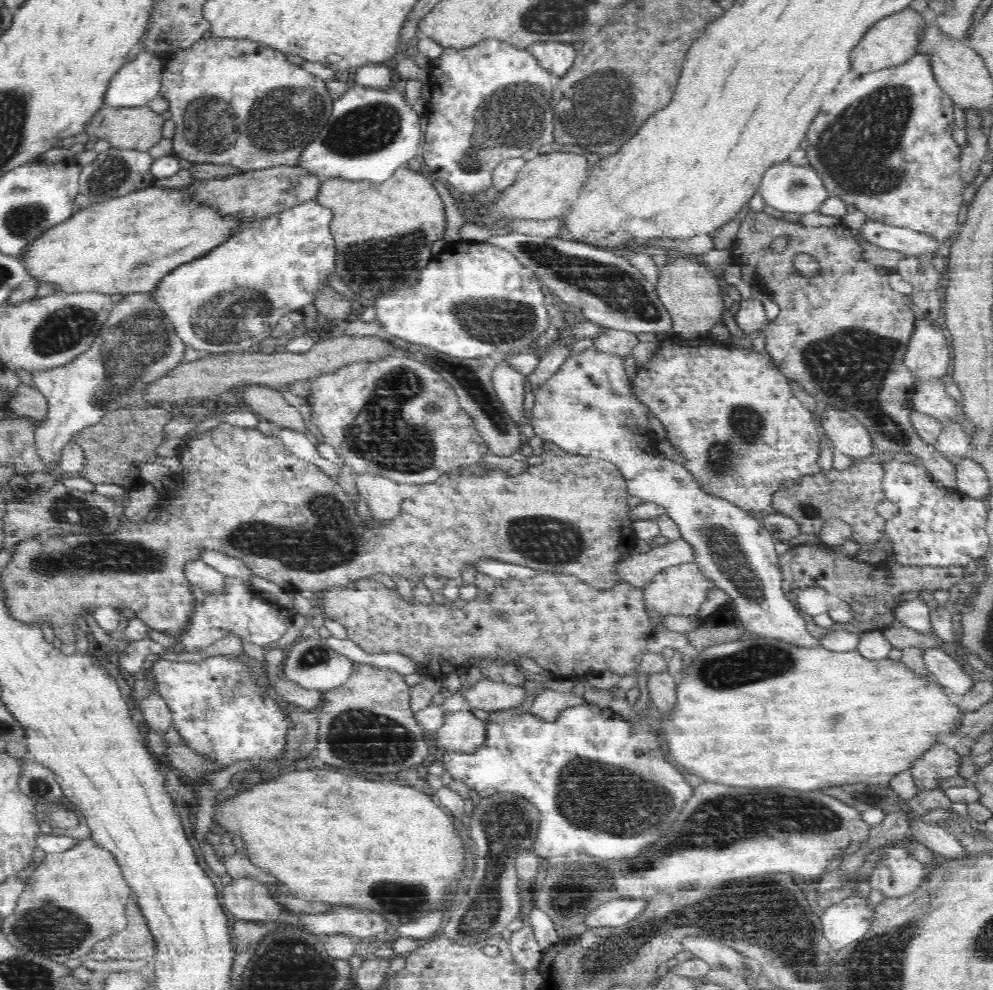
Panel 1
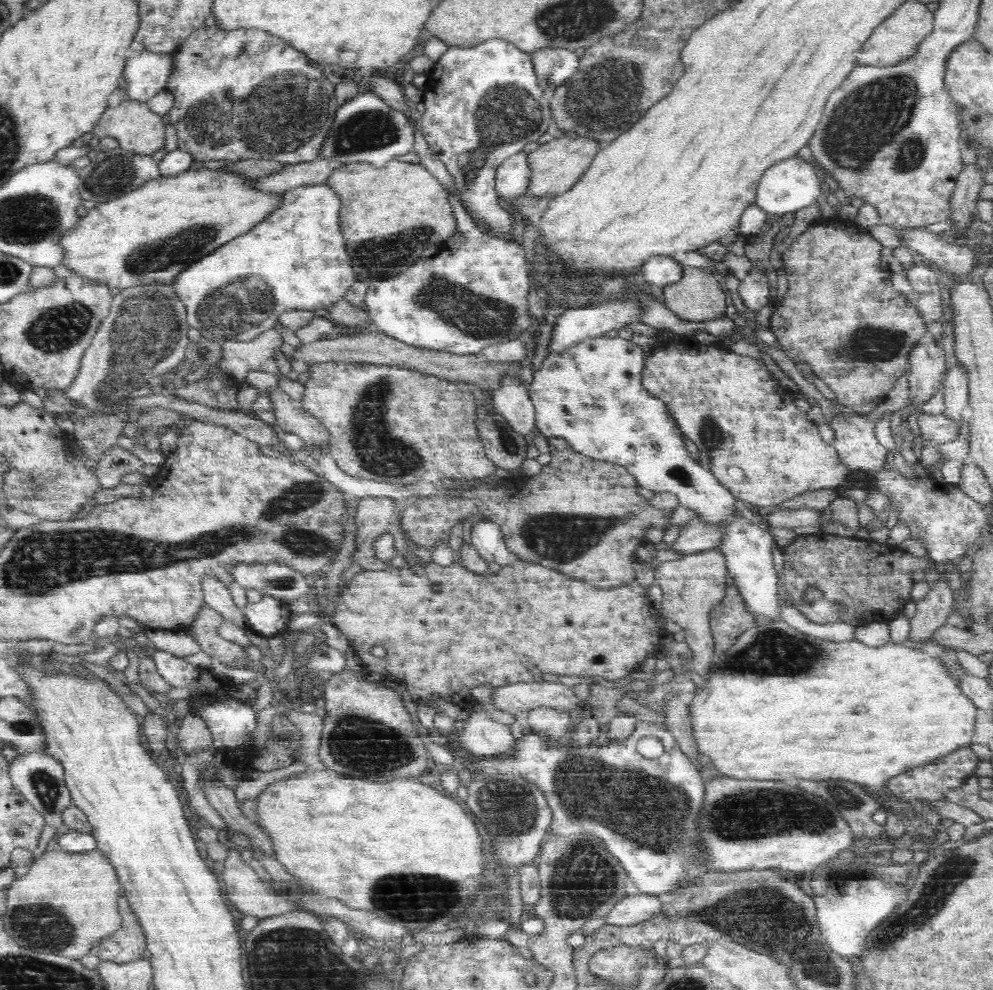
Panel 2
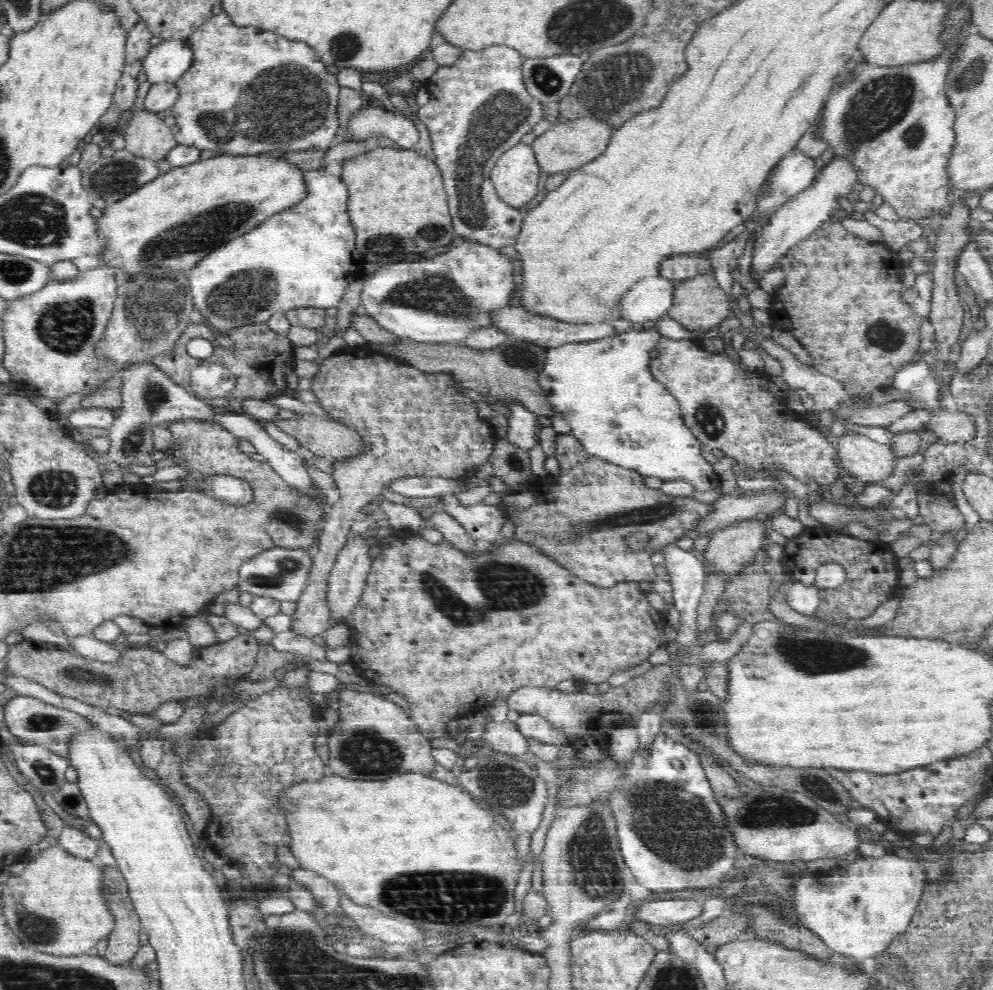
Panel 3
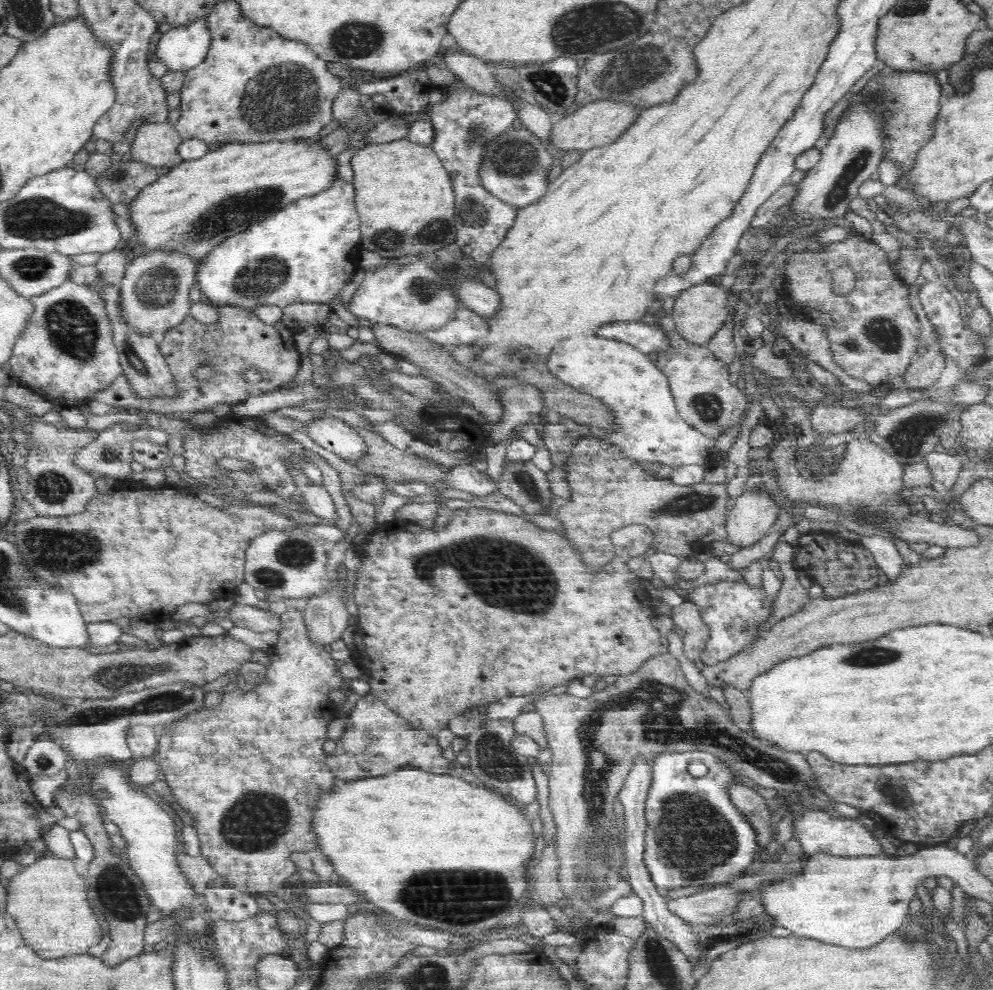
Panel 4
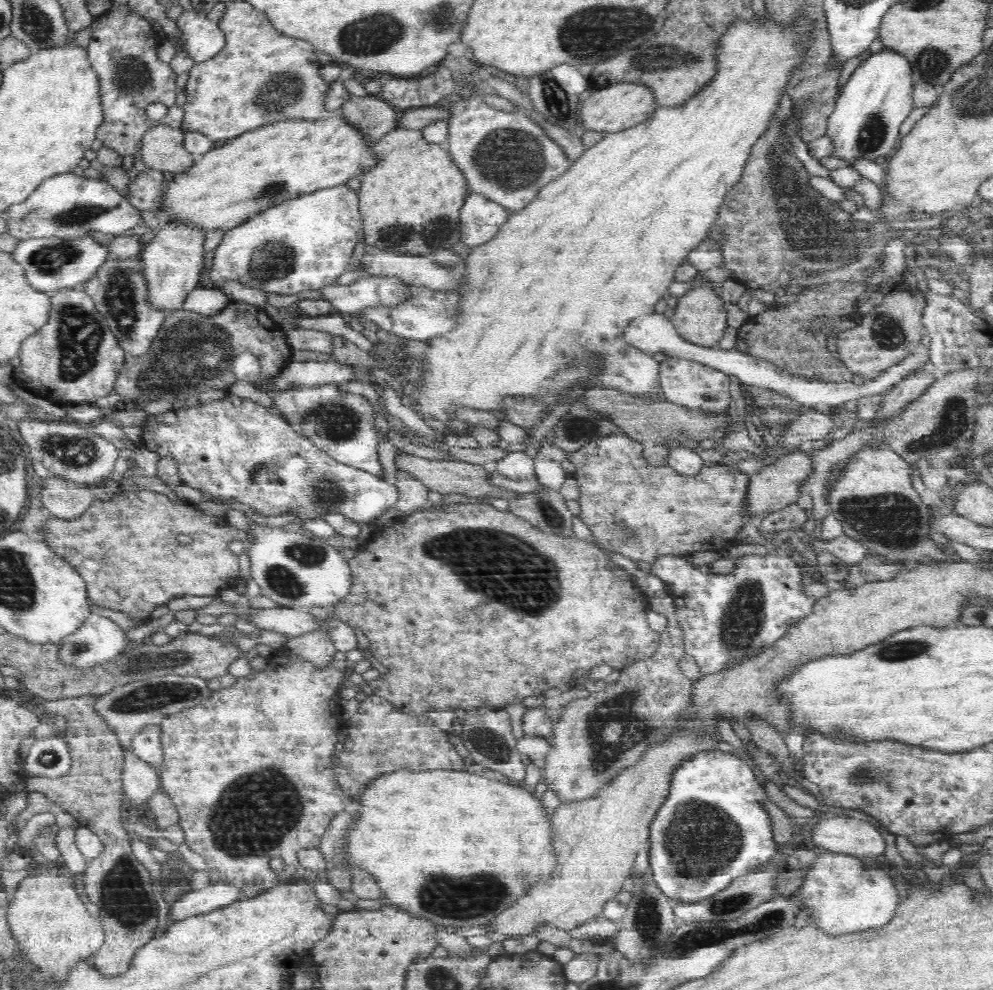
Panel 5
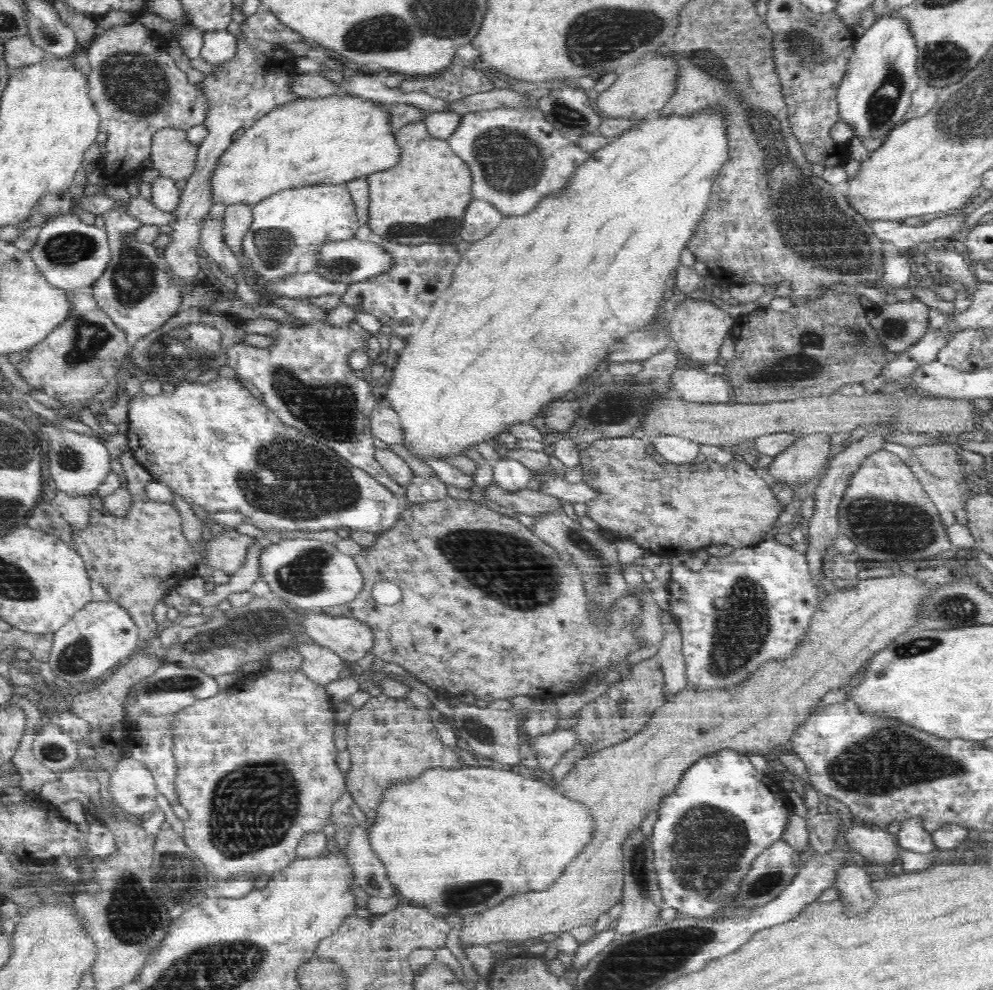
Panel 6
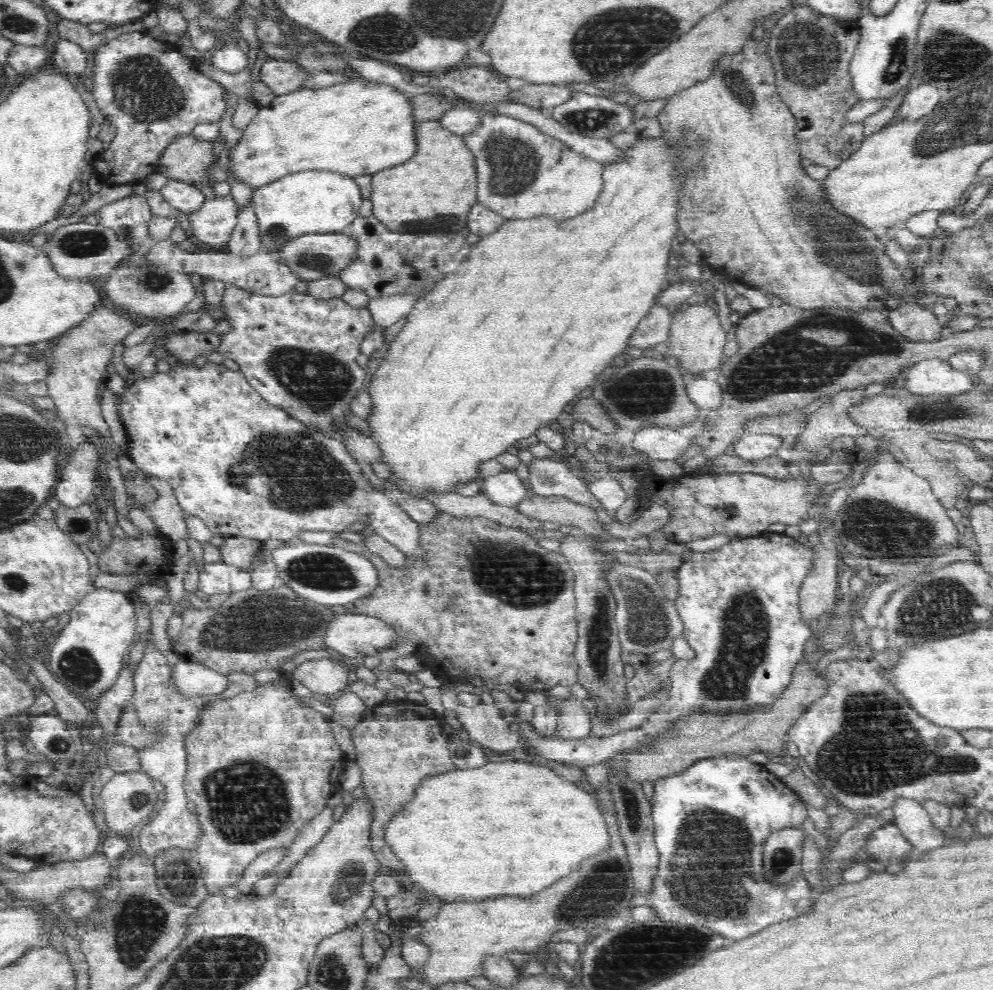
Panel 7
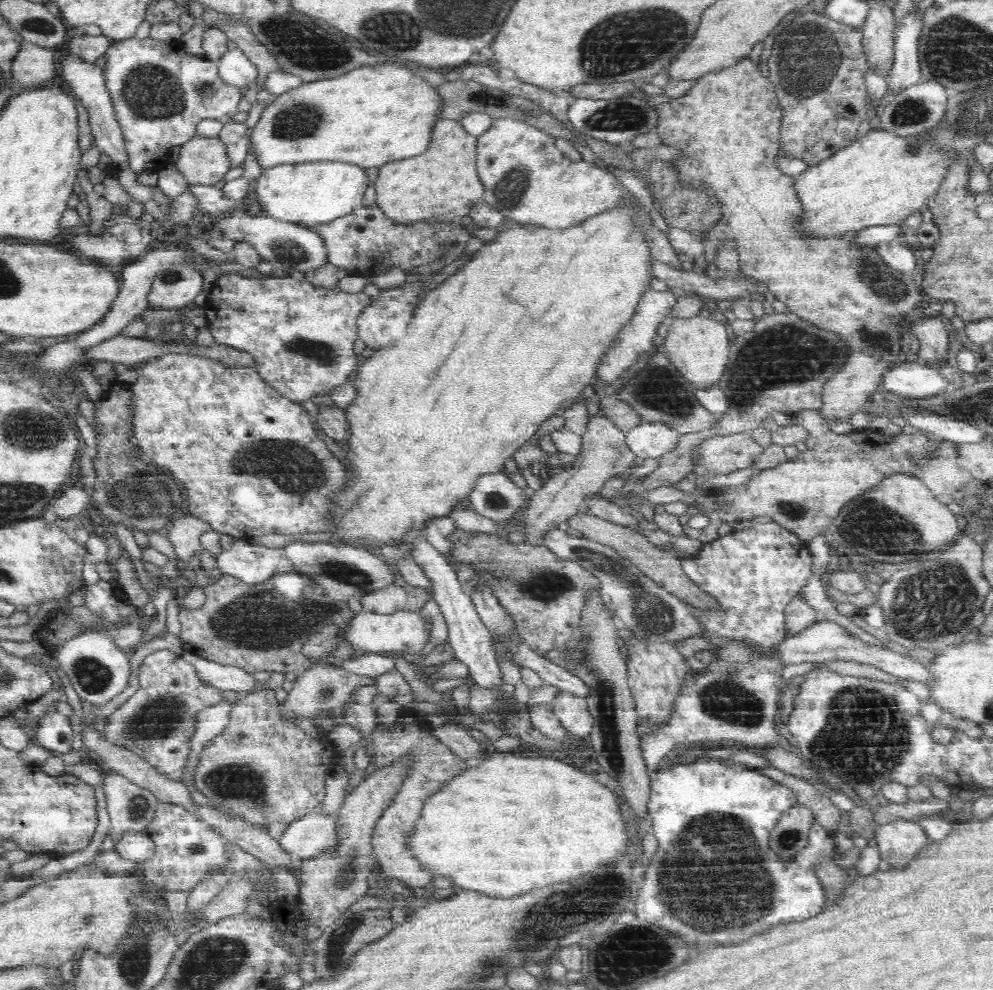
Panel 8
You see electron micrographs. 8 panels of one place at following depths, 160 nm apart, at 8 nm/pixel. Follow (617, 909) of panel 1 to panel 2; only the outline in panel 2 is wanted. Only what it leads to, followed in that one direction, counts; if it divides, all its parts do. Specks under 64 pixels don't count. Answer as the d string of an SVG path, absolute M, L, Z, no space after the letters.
M638 894L621 898L605 917L608 925L630 926L648 920L656 912L660 912L660 898L652 894Z

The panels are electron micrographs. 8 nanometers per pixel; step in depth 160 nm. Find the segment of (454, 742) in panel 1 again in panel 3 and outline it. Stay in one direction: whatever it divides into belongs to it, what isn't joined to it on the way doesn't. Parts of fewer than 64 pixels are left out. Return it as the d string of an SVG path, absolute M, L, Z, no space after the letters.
M490 721L477 740L477 744L487 744L489 748L498 752L505 752L513 756L518 756L529 752L527 738L524 736L512 721Z

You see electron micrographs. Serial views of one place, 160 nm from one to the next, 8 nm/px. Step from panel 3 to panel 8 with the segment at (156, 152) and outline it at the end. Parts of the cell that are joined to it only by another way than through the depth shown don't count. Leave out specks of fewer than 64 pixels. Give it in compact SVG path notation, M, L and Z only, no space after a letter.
M195 135L182 145L173 163L188 185L214 185L223 180L230 169L224 143L217 137Z

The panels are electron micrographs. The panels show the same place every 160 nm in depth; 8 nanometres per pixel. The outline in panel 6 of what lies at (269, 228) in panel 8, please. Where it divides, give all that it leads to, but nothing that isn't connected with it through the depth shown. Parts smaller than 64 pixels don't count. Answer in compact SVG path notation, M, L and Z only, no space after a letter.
M356 237L350 238L350 240L332 240L332 242L326 242L320 246L320 252L318 252L318 270L316 273L330 280L331 282L352 285L361 281L369 280L372 276L378 276L382 272L390 270L392 266L392 255L386 253L382 246L371 238L367 241L360 241Z

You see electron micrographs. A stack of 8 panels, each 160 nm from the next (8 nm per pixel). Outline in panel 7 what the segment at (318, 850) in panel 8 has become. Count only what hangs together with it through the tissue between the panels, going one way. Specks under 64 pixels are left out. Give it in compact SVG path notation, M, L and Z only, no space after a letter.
M272 848L257 856L250 865L244 869L243 876L237 882L236 886L244 894L251 894L254 884L268 873L273 873L281 858L287 853L288 848Z

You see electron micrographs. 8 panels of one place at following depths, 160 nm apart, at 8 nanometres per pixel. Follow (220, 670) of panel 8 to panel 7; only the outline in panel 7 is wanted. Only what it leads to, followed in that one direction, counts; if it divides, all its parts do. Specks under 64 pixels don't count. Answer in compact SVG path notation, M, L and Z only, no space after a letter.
M180 658L171 670L171 684L178 694L197 699L220 694L226 690L228 679L204 664Z

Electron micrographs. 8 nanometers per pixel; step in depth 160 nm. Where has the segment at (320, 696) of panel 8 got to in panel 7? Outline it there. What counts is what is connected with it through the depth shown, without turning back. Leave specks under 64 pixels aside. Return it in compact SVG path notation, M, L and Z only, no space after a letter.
M324 657L303 662L291 676L300 680L308 690L326 695L342 694L352 680L352 674L344 666Z

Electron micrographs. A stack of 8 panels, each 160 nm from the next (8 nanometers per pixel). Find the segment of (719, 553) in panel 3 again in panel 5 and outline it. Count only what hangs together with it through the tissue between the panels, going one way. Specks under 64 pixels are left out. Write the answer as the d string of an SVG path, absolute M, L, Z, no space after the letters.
M809 451L792 452L773 459L748 482L748 514L752 518L764 519L778 510L786 509L800 498L800 484L812 474Z

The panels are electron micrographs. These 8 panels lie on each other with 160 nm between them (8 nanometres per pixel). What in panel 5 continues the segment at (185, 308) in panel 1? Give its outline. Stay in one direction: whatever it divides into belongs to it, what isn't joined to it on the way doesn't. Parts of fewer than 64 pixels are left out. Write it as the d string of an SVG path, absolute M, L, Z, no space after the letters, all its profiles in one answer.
M341 184L302 194L270 206L248 222L225 231L214 250L208 278L214 283L214 287L220 290L229 281L240 281L240 284L250 289L262 293L274 292L280 296L298 294L302 290L324 289L336 283L337 278L350 269L348 262L352 260L352 252L359 242L360 228L363 228L363 218L359 211L359 196L348 185Z

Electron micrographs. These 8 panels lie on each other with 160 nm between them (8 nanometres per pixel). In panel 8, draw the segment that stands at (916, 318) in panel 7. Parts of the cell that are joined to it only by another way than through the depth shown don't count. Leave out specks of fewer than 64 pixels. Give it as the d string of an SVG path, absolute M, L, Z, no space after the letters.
M941 316L922 318L910 324L910 332L920 342L918 360L924 360L926 365L936 364L948 352L949 334L944 325Z

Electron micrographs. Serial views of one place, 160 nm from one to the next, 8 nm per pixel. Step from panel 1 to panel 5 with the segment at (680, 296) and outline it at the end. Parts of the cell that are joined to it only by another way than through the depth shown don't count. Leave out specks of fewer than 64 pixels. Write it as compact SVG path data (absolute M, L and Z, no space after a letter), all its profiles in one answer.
M703 284L694 286L678 299L674 314L669 319L672 321L676 332L684 340L698 346L714 347L728 328L726 316L724 301L721 299L716 286Z

